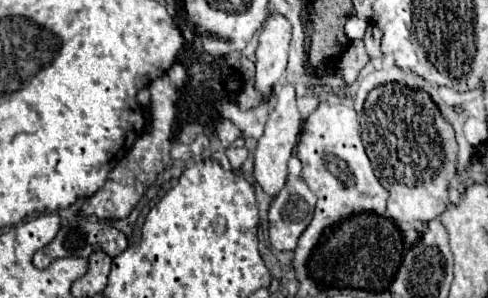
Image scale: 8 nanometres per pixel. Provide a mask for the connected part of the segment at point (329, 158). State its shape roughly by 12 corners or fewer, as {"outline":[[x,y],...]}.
{"outline":[[322,99],[296,153],[318,195],[294,269],[324,227],[386,211],[358,113]]}

